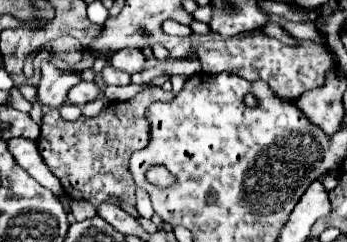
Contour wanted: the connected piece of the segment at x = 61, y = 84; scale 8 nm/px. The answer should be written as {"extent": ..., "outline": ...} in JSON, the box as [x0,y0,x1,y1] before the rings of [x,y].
{"extent":[39,61,81,109],"outline":[[[43,61],[41,71],[43,71],[43,77],[39,83],[41,103],[51,107],[51,109],[67,103],[67,93],[71,87],[75,87],[81,81],[81,73],[59,69],[47,61]]]}

